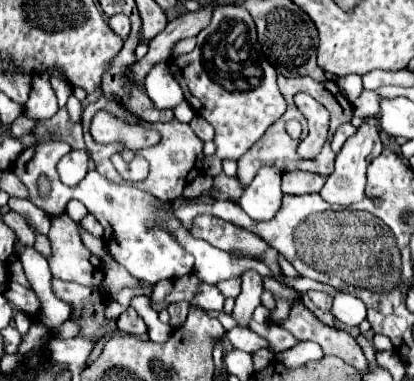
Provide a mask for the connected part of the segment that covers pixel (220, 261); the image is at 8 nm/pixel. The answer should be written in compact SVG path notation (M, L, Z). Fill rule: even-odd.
M164 218L162 224L170 232L174 232L176 240L186 248L186 252L190 252L196 258L194 274L206 284L218 284L222 280L234 278L234 276L240 278L246 270L256 270L262 277L268 276L275 279L275 274L260 260L238 258L238 256L232 256L224 250L210 246L204 240L196 240L196 238L192 238L192 234L188 234L182 228L182 224L178 224L178 220Z

